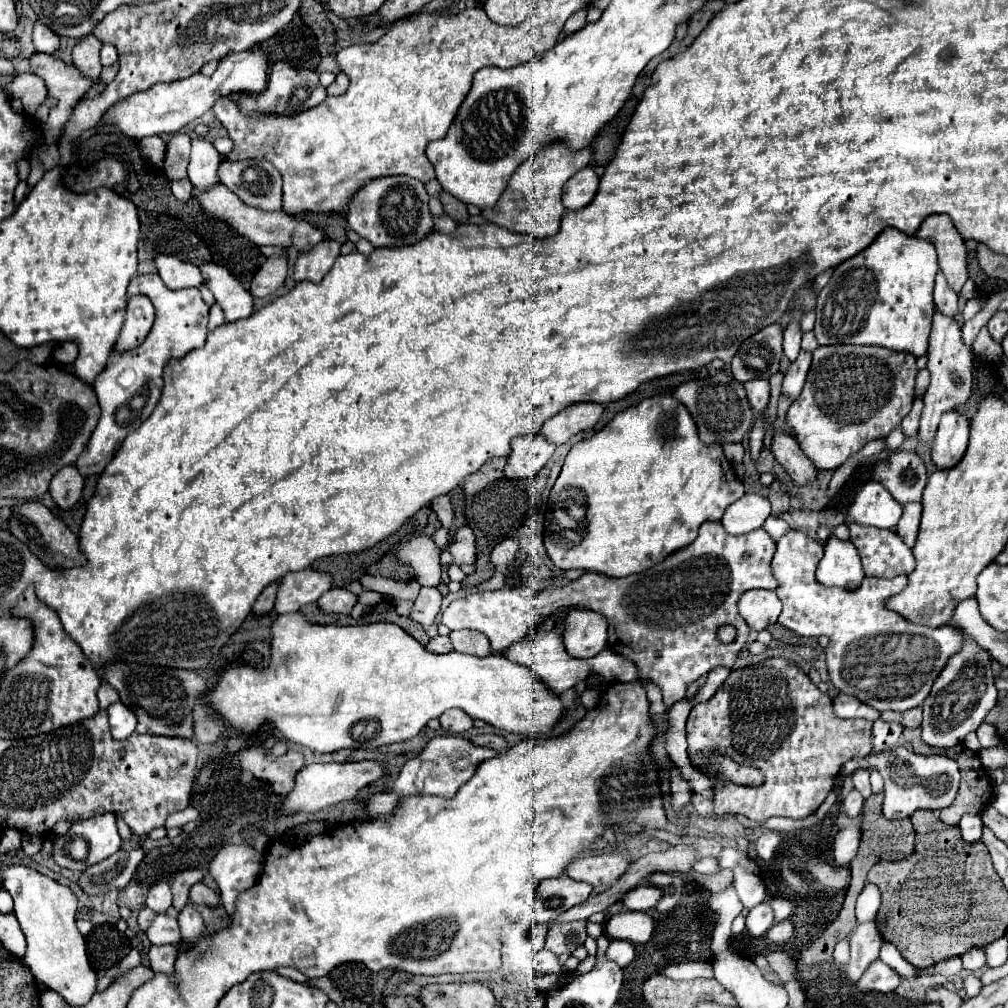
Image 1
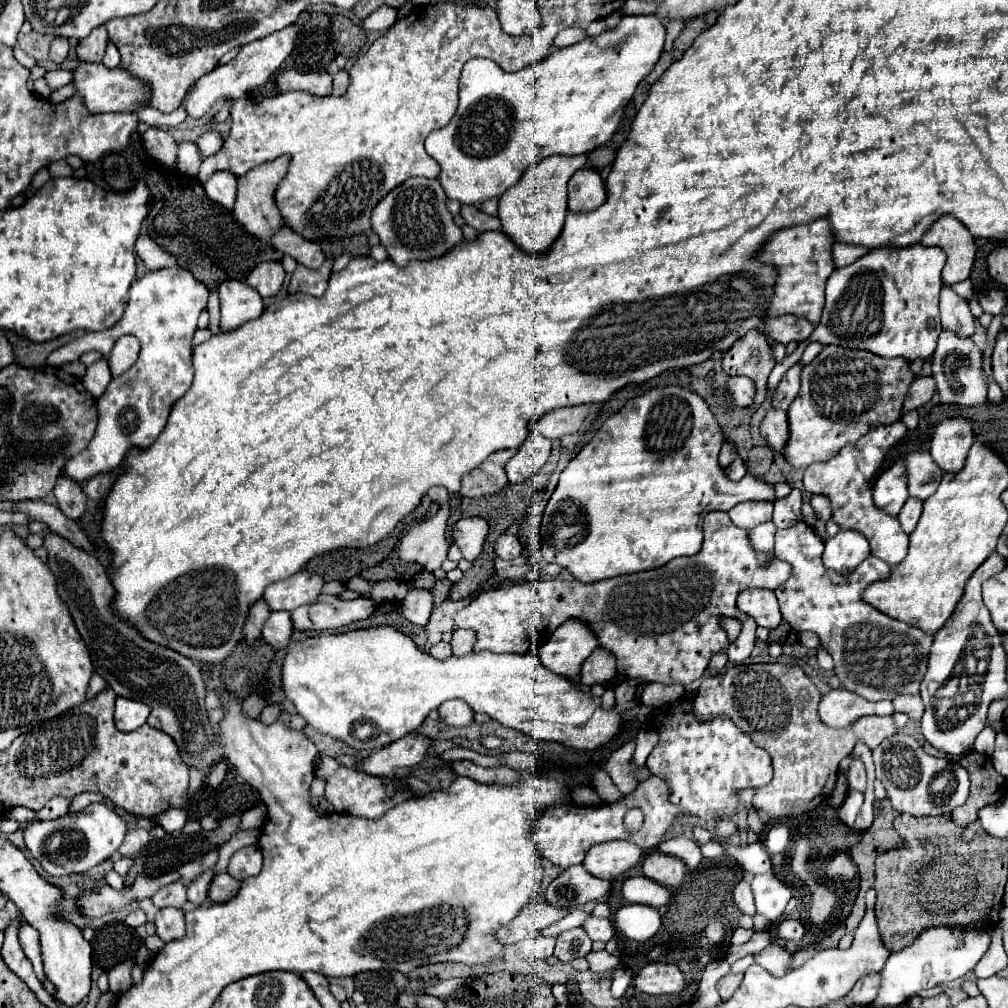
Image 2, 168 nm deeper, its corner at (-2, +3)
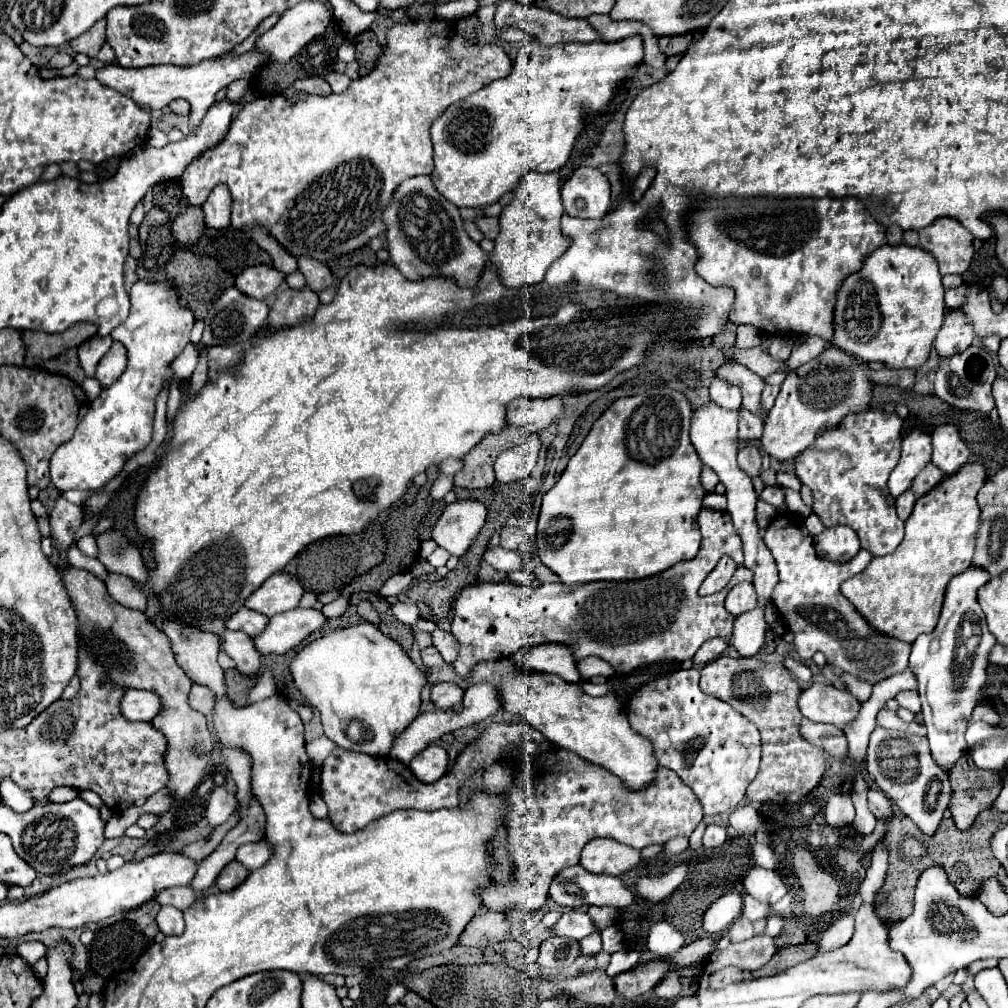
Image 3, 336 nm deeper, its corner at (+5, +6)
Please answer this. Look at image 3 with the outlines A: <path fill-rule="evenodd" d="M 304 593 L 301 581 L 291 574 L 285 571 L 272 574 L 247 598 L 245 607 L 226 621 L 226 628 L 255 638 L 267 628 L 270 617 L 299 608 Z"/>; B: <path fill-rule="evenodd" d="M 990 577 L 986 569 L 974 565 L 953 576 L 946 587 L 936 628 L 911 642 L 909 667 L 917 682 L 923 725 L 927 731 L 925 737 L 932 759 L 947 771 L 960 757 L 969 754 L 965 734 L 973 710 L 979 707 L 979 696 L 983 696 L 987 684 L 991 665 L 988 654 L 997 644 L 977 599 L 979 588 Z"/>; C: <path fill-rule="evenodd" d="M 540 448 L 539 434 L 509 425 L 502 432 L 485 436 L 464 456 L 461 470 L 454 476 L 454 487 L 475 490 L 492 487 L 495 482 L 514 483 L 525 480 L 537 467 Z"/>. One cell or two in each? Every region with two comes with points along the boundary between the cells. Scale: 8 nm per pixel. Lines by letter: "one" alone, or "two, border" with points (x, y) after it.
A: two, border (245, 607), (264, 613), (269, 617)
B: one
C: two, border (529, 433), (521, 442), (504, 449), (495, 458), (493, 472), (497, 481)

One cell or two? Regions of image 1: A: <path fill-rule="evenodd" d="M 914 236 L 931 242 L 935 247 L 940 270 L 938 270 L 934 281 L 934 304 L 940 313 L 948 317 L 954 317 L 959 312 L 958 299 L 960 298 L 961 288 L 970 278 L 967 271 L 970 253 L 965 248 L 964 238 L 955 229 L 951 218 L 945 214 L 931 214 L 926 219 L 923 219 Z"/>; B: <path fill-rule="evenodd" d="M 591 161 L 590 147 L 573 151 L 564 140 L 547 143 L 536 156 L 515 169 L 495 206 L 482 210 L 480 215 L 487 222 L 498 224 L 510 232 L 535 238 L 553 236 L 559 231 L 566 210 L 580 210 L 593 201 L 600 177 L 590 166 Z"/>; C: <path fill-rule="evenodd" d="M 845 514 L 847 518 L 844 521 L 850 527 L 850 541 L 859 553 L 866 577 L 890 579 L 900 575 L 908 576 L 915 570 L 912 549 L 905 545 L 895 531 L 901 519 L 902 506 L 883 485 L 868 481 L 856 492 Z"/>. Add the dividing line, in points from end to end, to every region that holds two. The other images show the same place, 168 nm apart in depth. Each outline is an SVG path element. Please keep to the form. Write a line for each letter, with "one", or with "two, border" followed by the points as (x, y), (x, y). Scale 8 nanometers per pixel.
A: two, border (941, 269), (946, 282), (959, 295)
B: two, border (589, 165), (587, 164), (579, 169), (563, 185), (561, 203), (566, 209)
C: two, border (847, 518), (861, 525), (874, 525), (894, 530)

